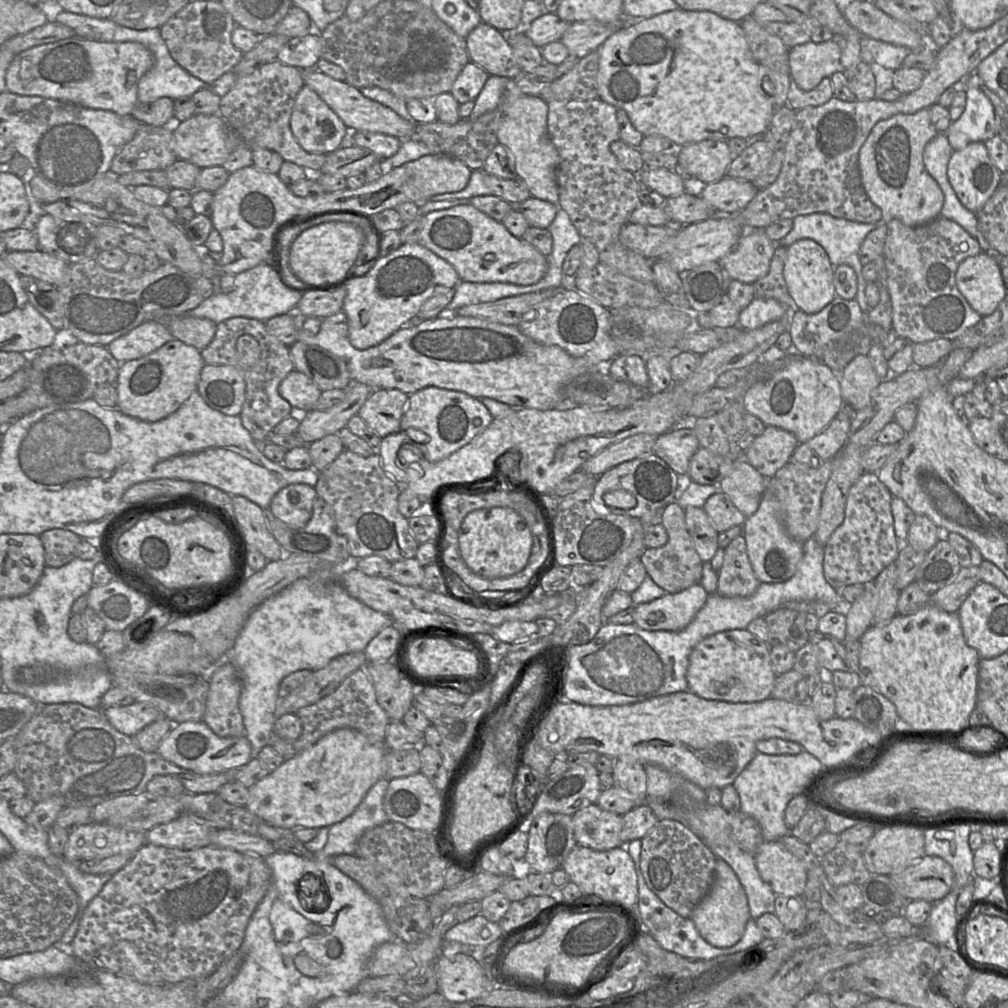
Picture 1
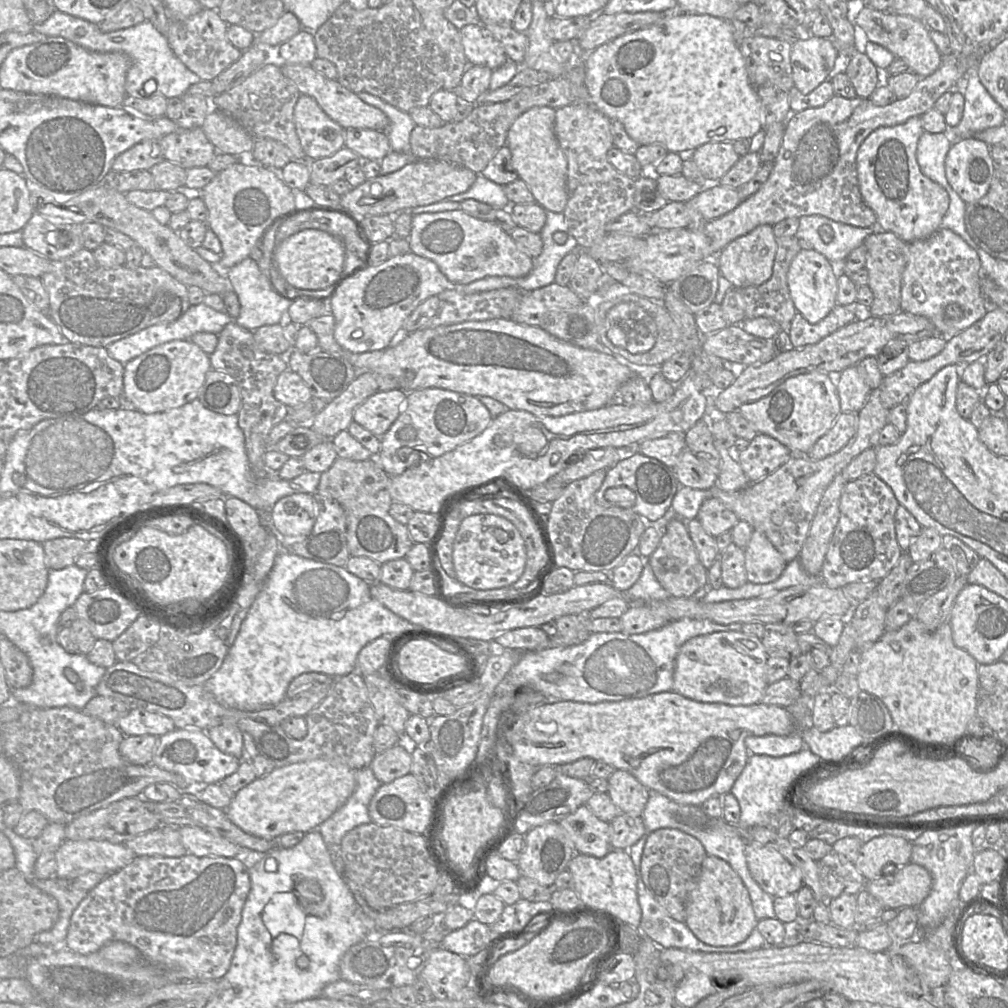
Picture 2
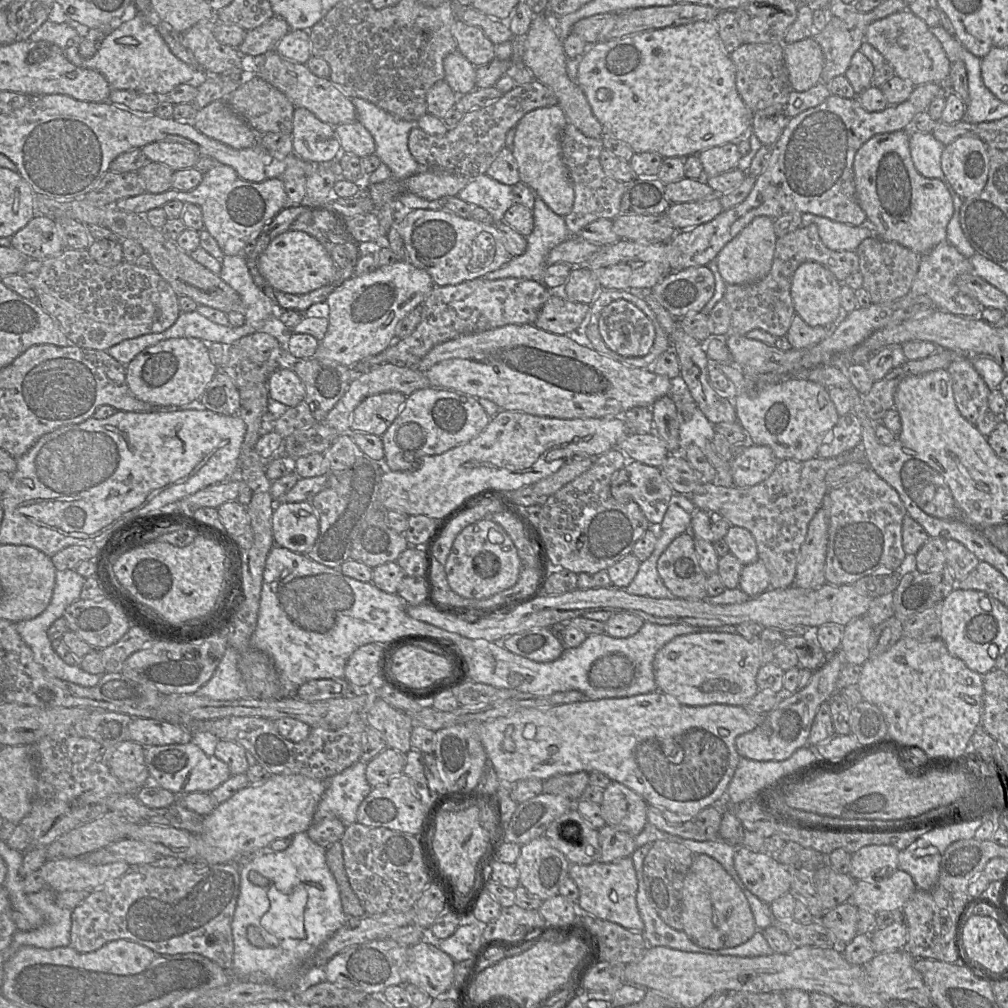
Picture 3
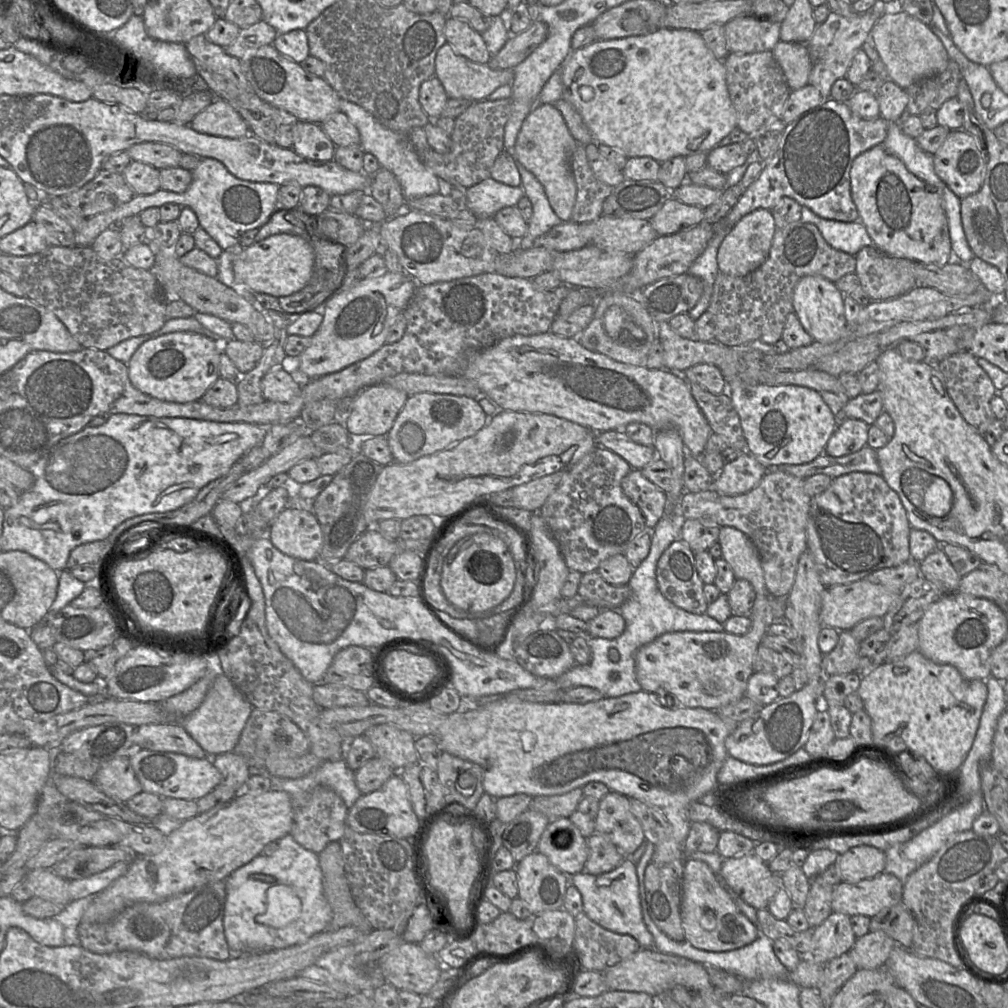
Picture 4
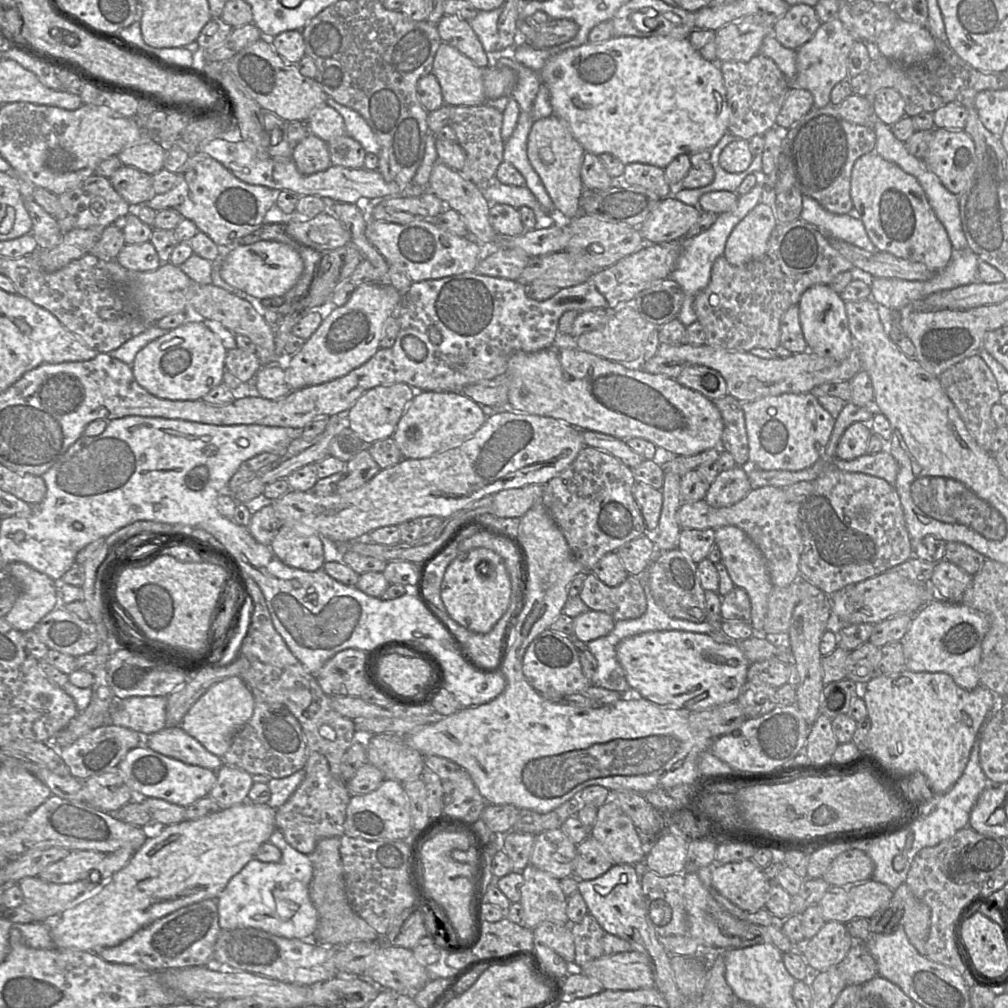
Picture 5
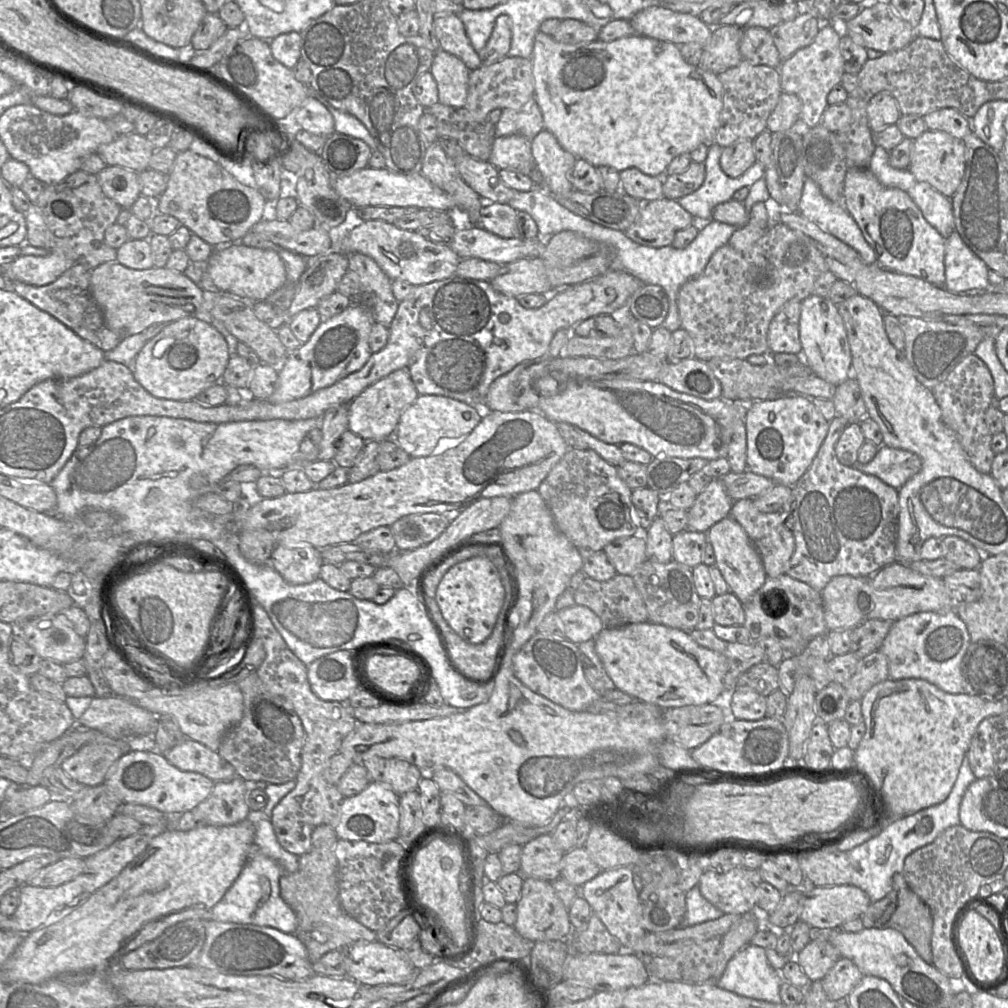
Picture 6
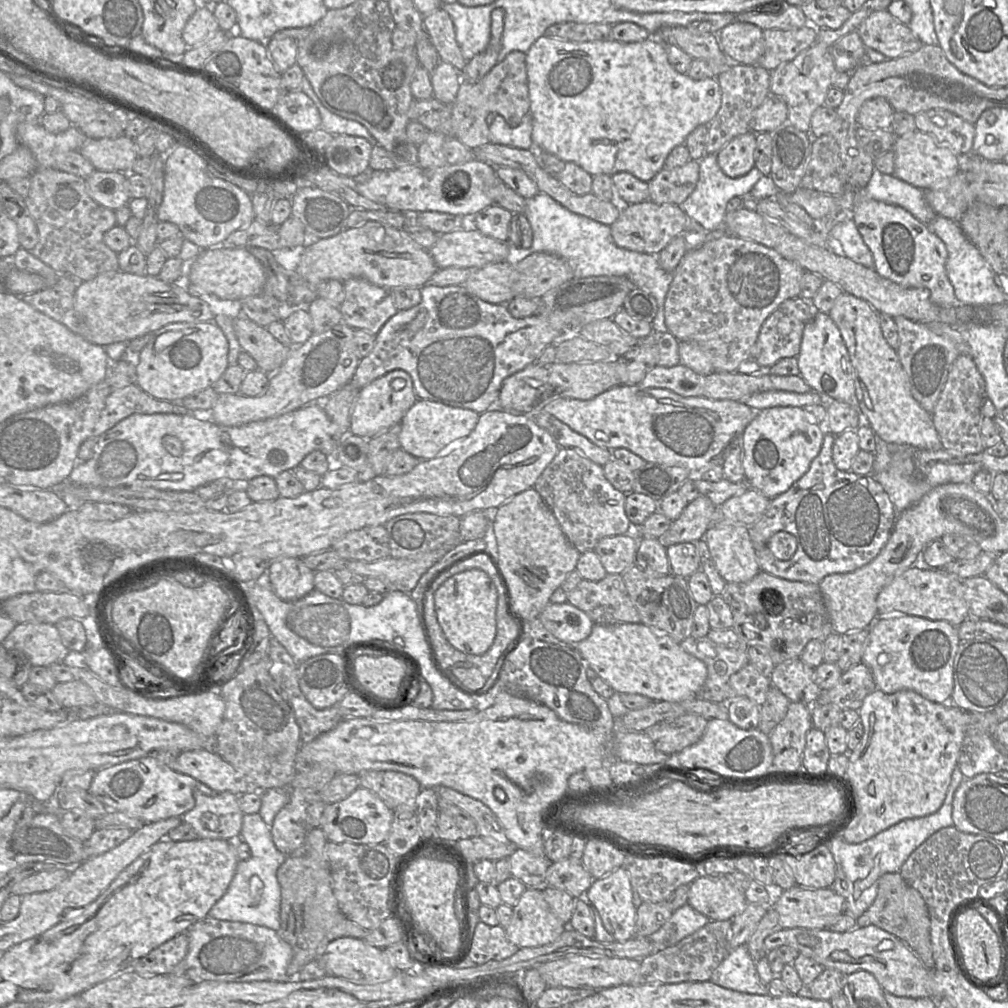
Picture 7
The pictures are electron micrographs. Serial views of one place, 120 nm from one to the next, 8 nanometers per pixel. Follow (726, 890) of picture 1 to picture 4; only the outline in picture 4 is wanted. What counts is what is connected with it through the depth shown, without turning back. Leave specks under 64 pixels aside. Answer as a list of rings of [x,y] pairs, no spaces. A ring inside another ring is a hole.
[[[686,858],[681,887],[681,920],[684,938],[694,947],[706,951],[729,951],[753,942],[759,935],[756,924],[751,922],[736,906],[734,900],[718,881],[711,868],[703,861]]]

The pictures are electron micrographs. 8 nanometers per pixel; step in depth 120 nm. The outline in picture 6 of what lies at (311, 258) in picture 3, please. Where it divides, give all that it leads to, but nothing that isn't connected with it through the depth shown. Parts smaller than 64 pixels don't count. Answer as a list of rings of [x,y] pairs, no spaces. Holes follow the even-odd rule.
[[[245,245],[214,251],[206,262],[206,272],[221,291],[252,300],[264,300],[286,281],[285,264],[277,252]]]

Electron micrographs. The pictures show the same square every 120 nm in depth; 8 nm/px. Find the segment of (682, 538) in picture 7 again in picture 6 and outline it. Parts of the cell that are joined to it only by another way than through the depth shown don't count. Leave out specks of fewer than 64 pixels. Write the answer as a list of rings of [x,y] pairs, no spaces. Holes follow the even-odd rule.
[[[714,478],[688,510],[687,530],[707,533],[714,524],[730,516],[733,503],[721,478]]]

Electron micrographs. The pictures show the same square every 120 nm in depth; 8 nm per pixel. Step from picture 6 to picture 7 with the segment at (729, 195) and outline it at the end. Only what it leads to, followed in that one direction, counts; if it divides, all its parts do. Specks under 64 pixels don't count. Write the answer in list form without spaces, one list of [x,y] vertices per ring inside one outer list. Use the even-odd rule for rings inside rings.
[[[707,154],[699,161],[699,179],[694,191],[679,205],[690,220],[699,223],[706,232],[723,228],[727,203],[734,197],[747,196],[762,173],[754,166],[746,175],[731,178],[718,165],[717,154]]]

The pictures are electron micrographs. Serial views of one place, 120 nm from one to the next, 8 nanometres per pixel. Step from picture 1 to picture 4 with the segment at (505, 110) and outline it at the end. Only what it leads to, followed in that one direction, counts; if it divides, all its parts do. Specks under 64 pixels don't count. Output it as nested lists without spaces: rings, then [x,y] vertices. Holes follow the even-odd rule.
[[[540,103],[523,121],[512,150],[515,160],[543,185],[552,209],[563,222],[571,220],[576,202],[577,186],[570,162],[577,144],[555,105]]]

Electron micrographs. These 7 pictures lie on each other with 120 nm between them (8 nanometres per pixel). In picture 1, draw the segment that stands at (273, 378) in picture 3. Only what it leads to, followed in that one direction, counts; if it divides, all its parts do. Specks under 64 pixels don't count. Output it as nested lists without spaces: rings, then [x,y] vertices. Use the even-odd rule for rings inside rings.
[[[295,369],[282,380],[278,391],[298,413],[313,410],[322,394],[312,379]]]

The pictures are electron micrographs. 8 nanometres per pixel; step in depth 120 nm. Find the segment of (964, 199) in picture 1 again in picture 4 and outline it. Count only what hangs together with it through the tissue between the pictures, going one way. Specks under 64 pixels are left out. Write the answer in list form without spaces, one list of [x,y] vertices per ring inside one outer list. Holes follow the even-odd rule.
[[[963,129],[951,130],[942,146],[933,154],[934,170],[959,198],[977,192],[985,178],[985,165],[974,136]]]

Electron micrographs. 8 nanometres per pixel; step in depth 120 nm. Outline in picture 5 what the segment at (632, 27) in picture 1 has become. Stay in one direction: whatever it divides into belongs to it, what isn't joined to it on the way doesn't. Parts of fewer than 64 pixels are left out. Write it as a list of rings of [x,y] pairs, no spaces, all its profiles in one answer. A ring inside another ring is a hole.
[[[613,36],[600,42],[590,43],[567,49],[552,56],[539,72],[541,84],[550,92],[550,102],[556,116],[564,120],[573,137],[582,145],[586,152],[600,155],[610,153],[624,165],[629,163],[650,164],[664,169],[673,159],[681,154],[691,155],[704,150],[711,150],[728,132],[729,106],[726,100],[726,88],[723,75],[717,62],[704,59],[691,45],[689,38],[676,39],[669,36]]]

